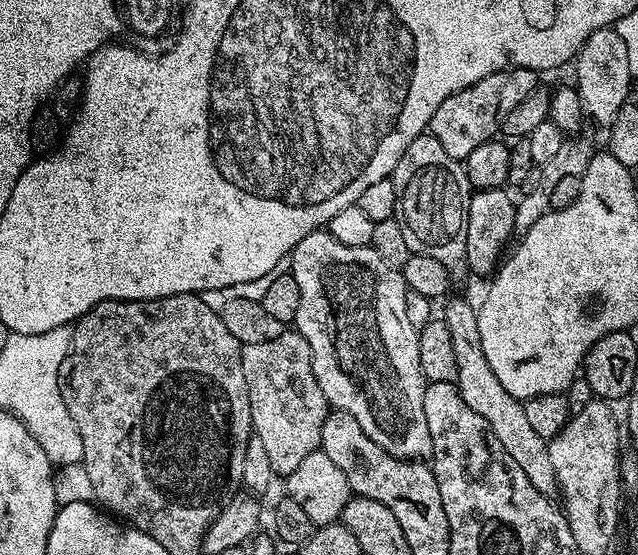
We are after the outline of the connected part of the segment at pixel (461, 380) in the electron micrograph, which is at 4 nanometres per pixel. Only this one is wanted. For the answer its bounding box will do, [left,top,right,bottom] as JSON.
[441,298,559,496]

